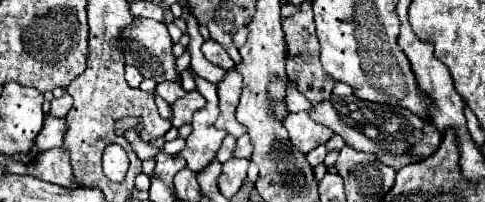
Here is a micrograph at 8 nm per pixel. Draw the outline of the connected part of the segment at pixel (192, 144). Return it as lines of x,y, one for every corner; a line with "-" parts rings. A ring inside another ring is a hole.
196,76
196,88
204,94
206,108
194,114
192,134
186,138
186,148
180,154
176,154
186,160
188,168
194,174
202,172
206,166
212,164
212,160
216,158
216,152
222,146
222,140
226,136
224,132
214,128
214,120
220,114
216,86

